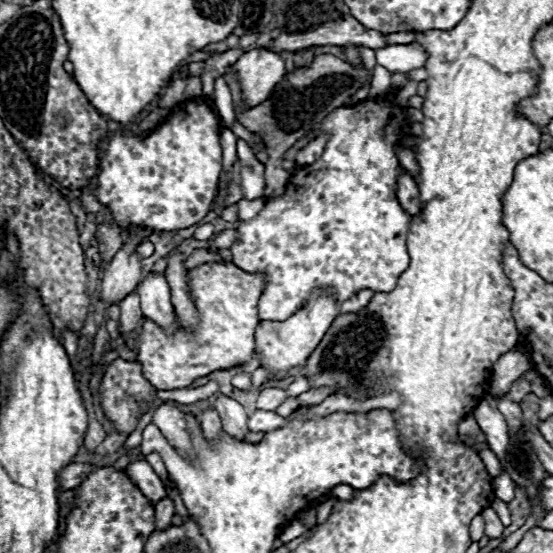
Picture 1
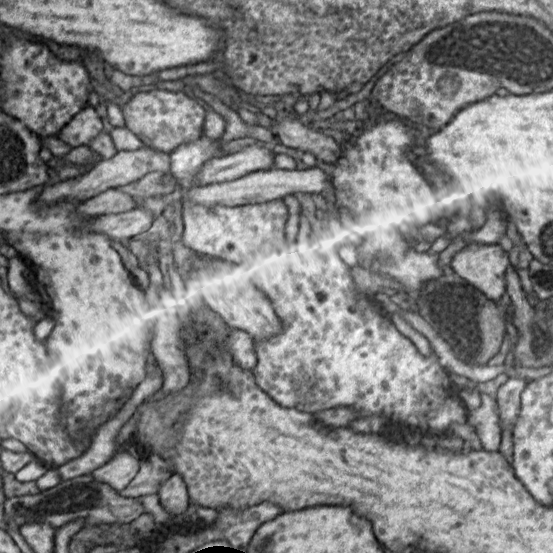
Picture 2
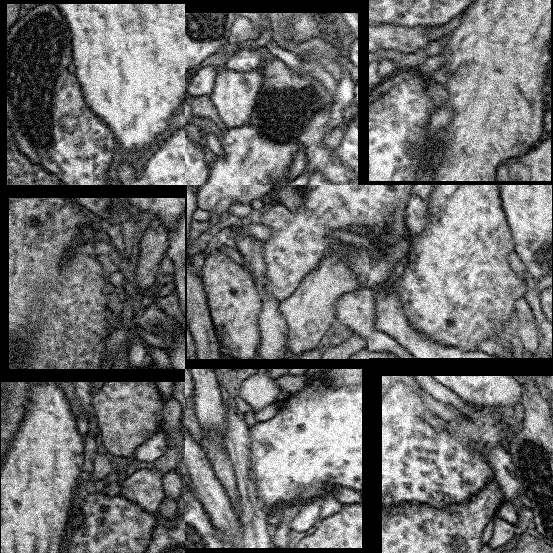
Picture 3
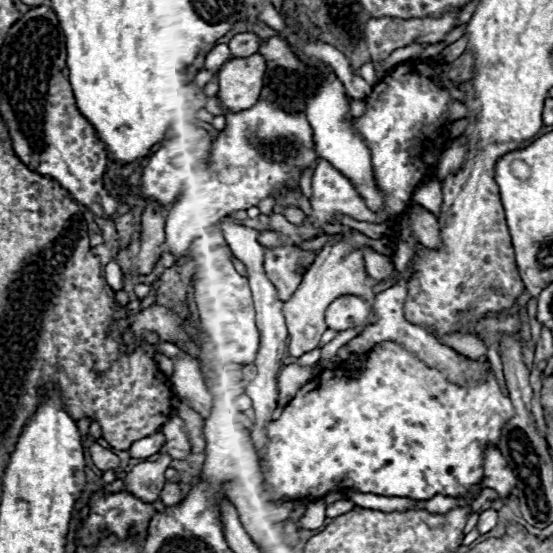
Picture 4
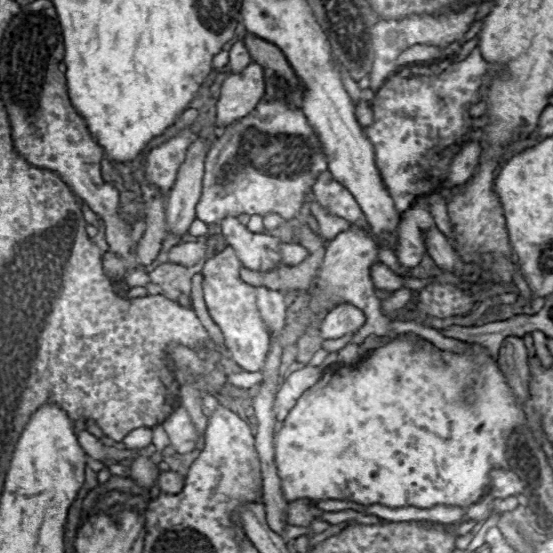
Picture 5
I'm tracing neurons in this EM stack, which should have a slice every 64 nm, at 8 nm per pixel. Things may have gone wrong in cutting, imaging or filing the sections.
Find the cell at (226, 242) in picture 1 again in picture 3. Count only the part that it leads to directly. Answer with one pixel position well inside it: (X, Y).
(258, 232)

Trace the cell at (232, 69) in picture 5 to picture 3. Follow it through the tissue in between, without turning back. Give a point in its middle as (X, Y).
(244, 62)

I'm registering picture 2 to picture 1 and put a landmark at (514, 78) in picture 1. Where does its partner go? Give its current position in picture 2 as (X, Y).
(456, 530)

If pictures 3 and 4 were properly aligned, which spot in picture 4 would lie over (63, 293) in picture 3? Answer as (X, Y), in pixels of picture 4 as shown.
(56, 287)

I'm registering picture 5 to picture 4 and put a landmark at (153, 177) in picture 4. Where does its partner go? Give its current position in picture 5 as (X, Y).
(151, 170)

